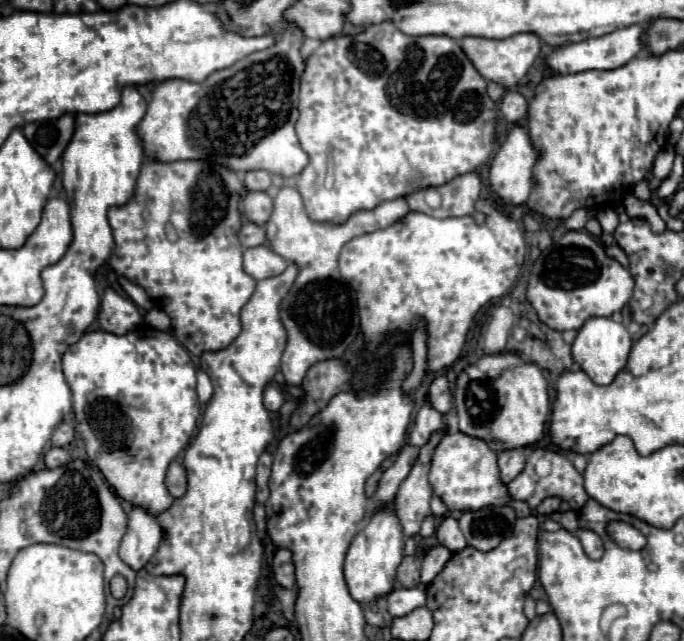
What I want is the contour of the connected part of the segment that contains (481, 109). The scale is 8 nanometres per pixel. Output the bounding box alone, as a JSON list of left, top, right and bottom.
[296,21,496,223]

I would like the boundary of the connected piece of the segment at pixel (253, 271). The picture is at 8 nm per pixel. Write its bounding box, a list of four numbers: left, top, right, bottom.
[244,245,288,281]

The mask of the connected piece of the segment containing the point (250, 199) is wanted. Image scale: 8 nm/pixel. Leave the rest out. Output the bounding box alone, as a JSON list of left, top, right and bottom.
[244,191,272,225]

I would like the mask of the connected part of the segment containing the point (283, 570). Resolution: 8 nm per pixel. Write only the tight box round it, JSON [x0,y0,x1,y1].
[272,549,294,589]

